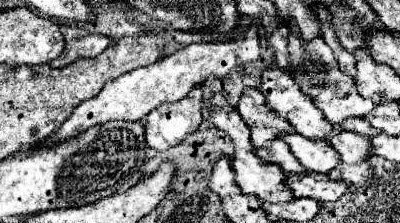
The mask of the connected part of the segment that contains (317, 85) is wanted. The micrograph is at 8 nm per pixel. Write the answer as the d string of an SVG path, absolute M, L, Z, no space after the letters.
M292 20L290 24L290 38L288 38L288 48L290 48L290 56L292 56L292 78L296 80L296 84L300 86L300 90L304 94L308 94L314 104L324 112L324 116L328 118L330 124L342 124L346 118L356 118L356 116L366 116L368 112L374 110L374 102L362 98L356 92L356 84L350 76L346 76L344 72L340 72L336 58L332 54L332 50L326 46L326 42L322 38L316 38L312 42L306 42L300 32L296 22Z

